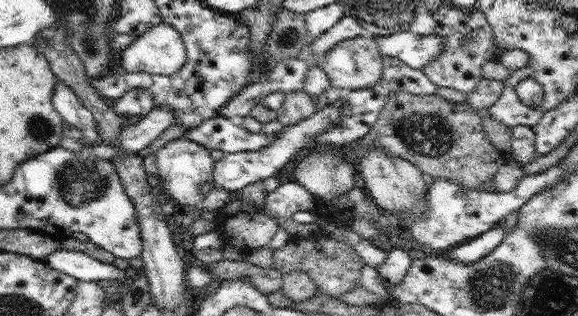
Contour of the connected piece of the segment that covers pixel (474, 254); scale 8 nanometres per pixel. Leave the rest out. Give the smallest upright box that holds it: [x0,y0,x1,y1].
[446,225,505,263]

